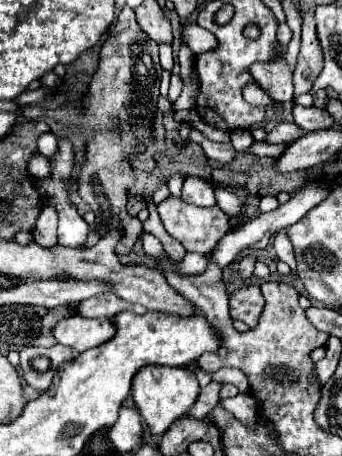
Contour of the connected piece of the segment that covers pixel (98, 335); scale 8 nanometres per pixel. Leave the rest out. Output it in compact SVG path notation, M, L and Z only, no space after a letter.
M71 315L69 319L57 321L53 327L53 337L77 353L83 353L91 347L103 345L115 335L115 327L111 319L85 319L79 315Z

